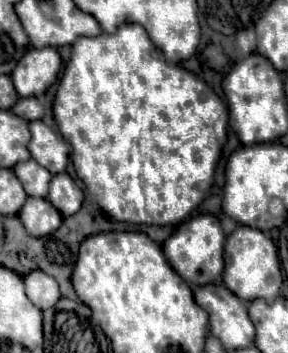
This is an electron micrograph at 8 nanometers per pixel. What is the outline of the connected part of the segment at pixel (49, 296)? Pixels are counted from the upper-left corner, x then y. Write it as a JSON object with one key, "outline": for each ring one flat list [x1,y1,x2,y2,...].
{"outline":[[35,269,29,275,25,275,25,287,27,287,27,295,29,299,39,307,39,309,49,309,53,307,59,299,59,285,53,277,49,277,47,273]]}

